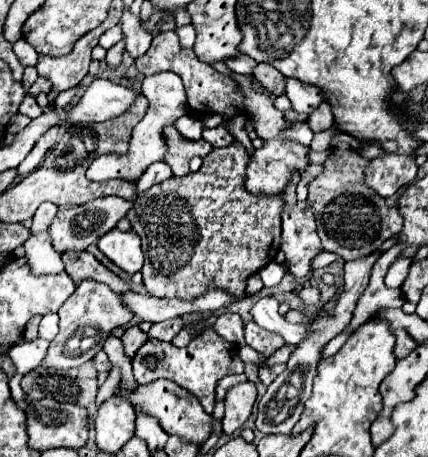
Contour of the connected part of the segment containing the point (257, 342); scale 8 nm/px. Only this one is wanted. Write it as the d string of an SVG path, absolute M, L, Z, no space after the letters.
M253 320L245 324L245 342L247 342L253 350L257 350L257 352L261 352L261 354L265 354L265 356L271 356L277 348L281 348L281 346L285 344L281 336L275 336L275 334L271 334L271 332L259 328Z

